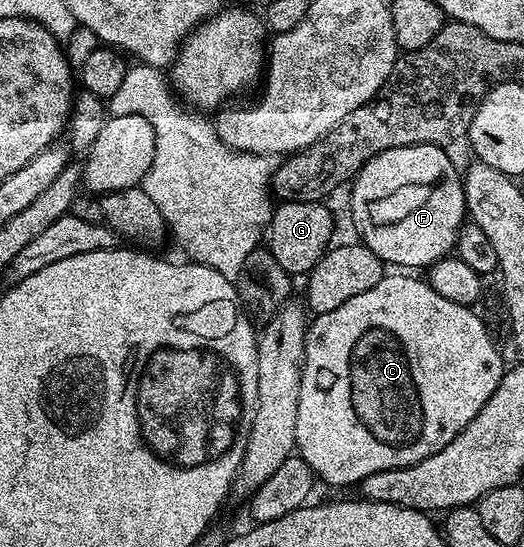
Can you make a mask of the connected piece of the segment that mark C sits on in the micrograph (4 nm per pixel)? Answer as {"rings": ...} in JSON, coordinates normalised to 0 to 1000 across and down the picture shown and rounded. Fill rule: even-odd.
{"rings":[[[765,495],[744,497],[723,510],[708,532],[693,532],[693,539],[677,539],[677,547],[662,547],[662,554],[655,554],[655,561],[639,561],[639,569],[607,572],[588,589],[582,605],[582,662],[574,673],[571,707],[571,759],[563,759],[565,826],[597,856],[599,867],[611,878],[615,872],[628,887],[674,890],[683,879],[700,876],[700,868],[716,868],[716,861],[767,857],[830,832],[853,817],[853,810],[861,810],[861,803],[868,803],[868,795],[876,795],[876,788],[884,788],[884,781],[891,781],[891,773],[899,773],[914,751],[922,751],[922,740],[937,729],[937,722],[945,722],[945,711],[960,693],[968,662],[956,654],[931,598],[903,574],[905,567],[893,558],[845,547],[845,539],[824,528],[817,512],[803,508],[802,514],[796,506],[802,505],[775,503]]]}

